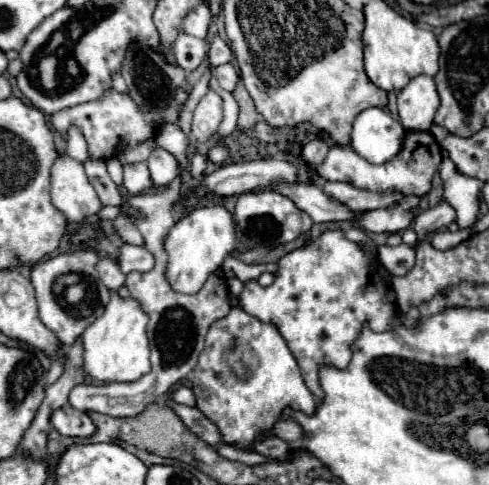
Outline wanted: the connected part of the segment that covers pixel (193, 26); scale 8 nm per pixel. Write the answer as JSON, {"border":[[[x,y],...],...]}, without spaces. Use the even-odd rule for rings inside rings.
{"border":[[[198,5],[194,11],[190,11],[190,15],[186,15],[186,19],[182,21],[182,31],[192,35],[192,37],[198,37],[198,39],[204,39],[206,33],[208,33],[208,25],[210,25],[210,9],[208,5]]]}

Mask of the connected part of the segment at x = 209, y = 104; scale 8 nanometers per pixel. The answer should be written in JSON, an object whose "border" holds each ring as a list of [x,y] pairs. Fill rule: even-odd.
{"border":[[[208,89],[208,93],[200,99],[200,103],[194,111],[194,119],[192,119],[194,139],[200,143],[212,139],[220,121],[222,121],[222,99],[218,93]]]}

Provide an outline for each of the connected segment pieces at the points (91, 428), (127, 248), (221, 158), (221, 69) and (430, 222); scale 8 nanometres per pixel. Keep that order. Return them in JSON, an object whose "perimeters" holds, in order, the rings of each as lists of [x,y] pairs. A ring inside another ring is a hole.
{"perimeters":[[[[70,405],[54,411],[50,423],[58,433],[70,437],[90,437],[96,433],[96,425],[88,417],[88,413],[82,413]]],[[[122,245],[118,265],[124,275],[132,271],[150,271],[150,267],[154,267],[154,255],[138,245]]],[[[218,141],[209,149],[207,157],[208,160],[215,164],[223,164],[226,161],[226,157],[228,157],[228,149],[224,147],[223,142]]],[[[230,63],[218,65],[218,67],[214,69],[214,75],[216,75],[216,79],[218,79],[218,85],[220,85],[222,89],[226,89],[226,91],[232,91],[232,89],[236,87],[236,83],[238,83],[238,75],[236,75],[236,71],[234,71],[234,67],[232,67]]],[[[442,201],[436,207],[430,209],[416,209],[416,217],[414,217],[414,231],[418,233],[420,239],[424,239],[426,235],[438,231],[440,227],[448,227],[450,223],[456,221],[456,211],[450,203]]]]}

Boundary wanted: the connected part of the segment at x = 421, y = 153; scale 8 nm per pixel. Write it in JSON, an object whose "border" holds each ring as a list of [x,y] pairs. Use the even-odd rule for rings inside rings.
{"border":[[[406,131],[404,135],[404,147],[402,151],[388,163],[384,165],[372,165],[366,159],[362,159],[354,149],[334,145],[328,151],[328,157],[318,165],[318,175],[324,177],[326,181],[344,181],[350,183],[358,189],[364,191],[376,191],[376,193],[386,193],[386,191],[398,191],[402,195],[416,195],[424,197],[432,187],[432,177],[438,171],[438,165],[442,161],[440,155],[440,145],[436,139],[426,133],[426,131]]]}

